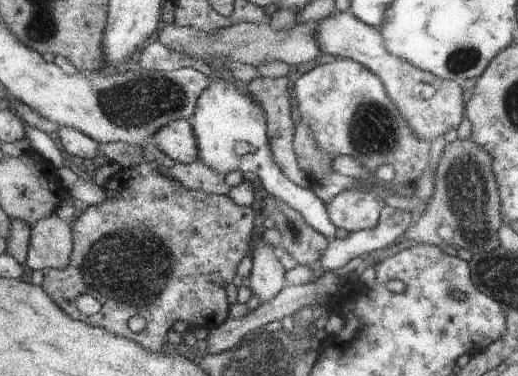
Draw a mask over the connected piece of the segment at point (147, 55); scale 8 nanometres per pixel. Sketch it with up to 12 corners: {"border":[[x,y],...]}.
{"border":[[147,43],[135,59],[137,67],[153,70],[192,68],[212,73],[202,59]]}

